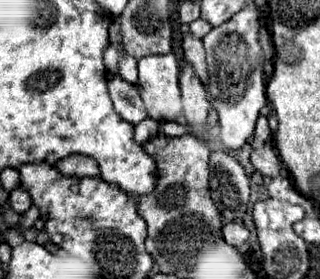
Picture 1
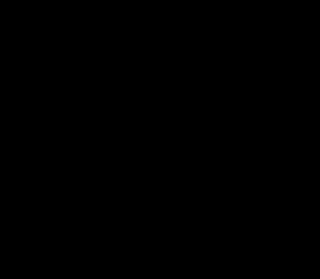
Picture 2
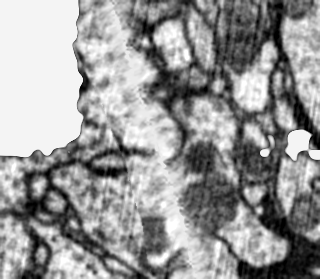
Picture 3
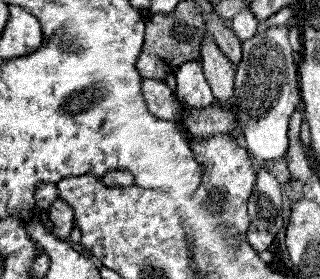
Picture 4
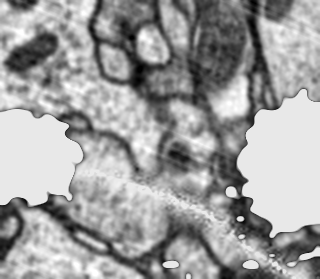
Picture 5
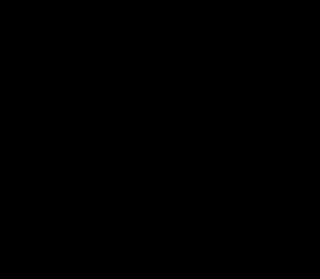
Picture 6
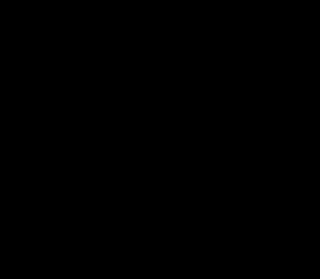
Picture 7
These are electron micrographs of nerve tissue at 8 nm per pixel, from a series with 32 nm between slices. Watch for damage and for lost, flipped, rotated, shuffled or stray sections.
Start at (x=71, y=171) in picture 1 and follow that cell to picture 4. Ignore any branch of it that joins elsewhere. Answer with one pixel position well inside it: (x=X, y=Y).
(x=117, y=179)

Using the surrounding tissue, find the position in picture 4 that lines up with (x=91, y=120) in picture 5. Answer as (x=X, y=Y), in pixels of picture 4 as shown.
(x=139, y=174)

